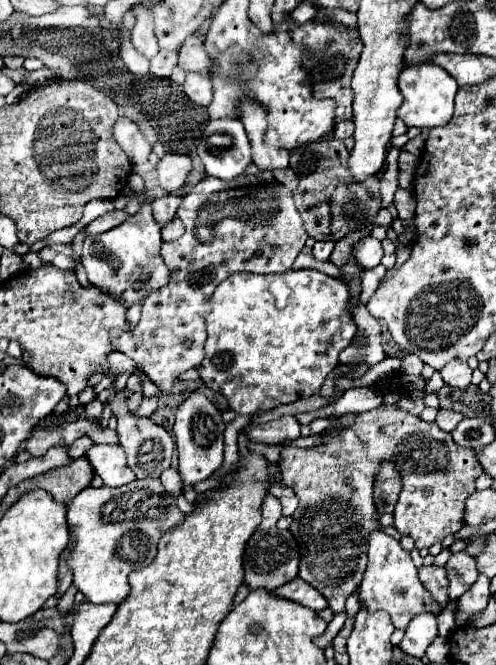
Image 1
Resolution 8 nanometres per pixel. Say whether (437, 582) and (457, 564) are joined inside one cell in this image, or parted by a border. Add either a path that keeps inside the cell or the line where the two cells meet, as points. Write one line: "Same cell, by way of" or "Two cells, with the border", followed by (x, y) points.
Two cells, with the border (444, 567), (449, 581), (447, 588), (449, 600)

